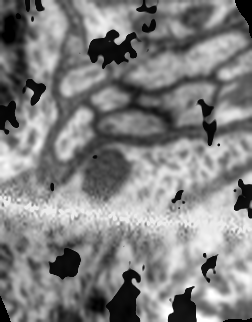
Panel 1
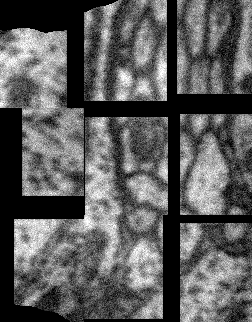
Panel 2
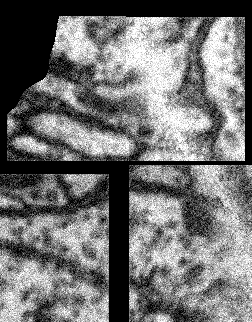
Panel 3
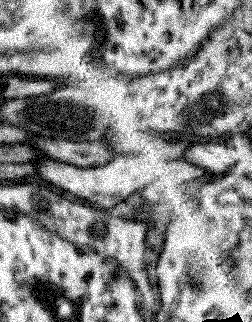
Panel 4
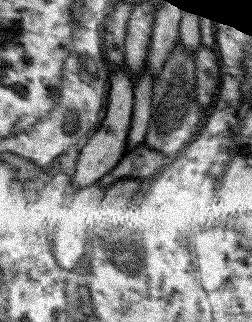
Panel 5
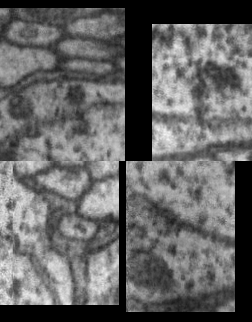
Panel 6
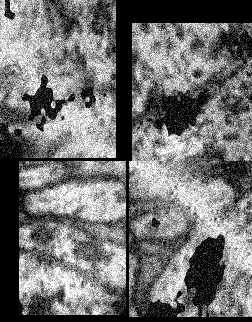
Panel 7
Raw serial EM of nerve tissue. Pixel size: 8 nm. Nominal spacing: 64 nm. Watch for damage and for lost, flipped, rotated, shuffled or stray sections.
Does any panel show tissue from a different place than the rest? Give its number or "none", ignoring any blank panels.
none

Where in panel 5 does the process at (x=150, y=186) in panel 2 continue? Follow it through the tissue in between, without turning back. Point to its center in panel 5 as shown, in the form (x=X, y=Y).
(x=140, y=161)

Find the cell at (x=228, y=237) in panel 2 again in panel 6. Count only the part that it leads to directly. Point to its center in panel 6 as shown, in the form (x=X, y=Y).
(x=74, y=227)

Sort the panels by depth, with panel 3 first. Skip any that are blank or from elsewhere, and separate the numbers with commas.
3, 1, 7, 5, 4, 6, 2

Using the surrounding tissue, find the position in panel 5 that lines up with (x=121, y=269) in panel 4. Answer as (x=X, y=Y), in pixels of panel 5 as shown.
(x=21, y=132)

